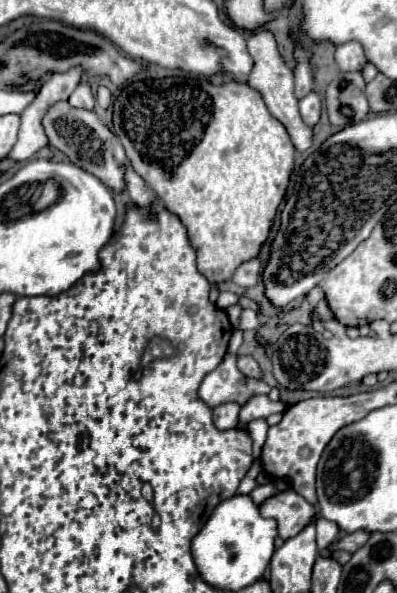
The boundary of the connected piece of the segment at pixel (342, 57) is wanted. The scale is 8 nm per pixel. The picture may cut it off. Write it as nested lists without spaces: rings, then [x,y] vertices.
[[[348,41],[336,47],[334,61],[340,71],[362,71],[362,67],[366,65],[366,55],[360,43]]]

